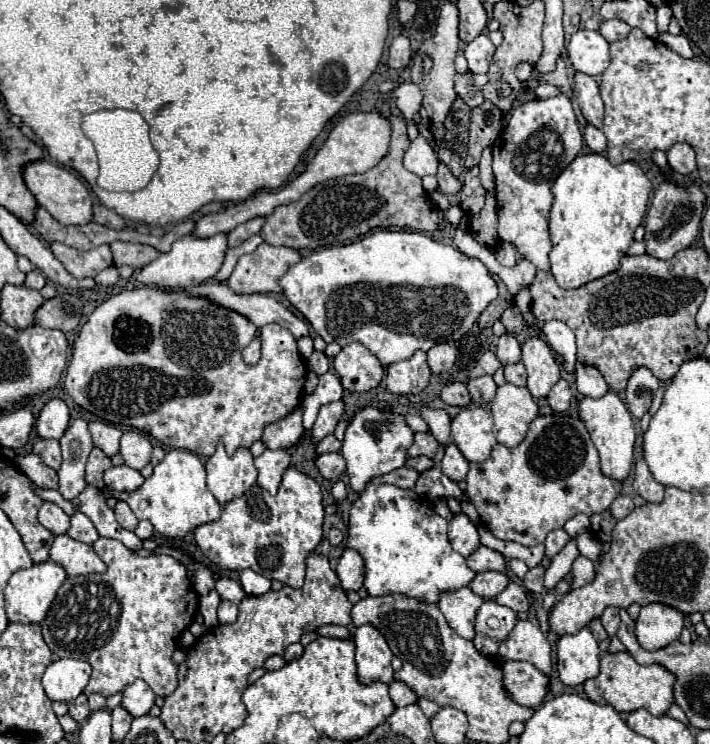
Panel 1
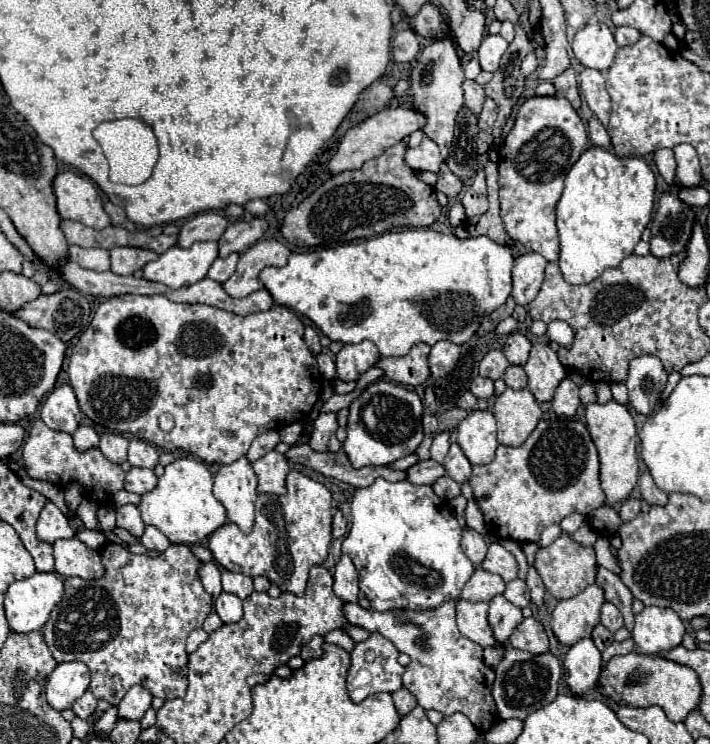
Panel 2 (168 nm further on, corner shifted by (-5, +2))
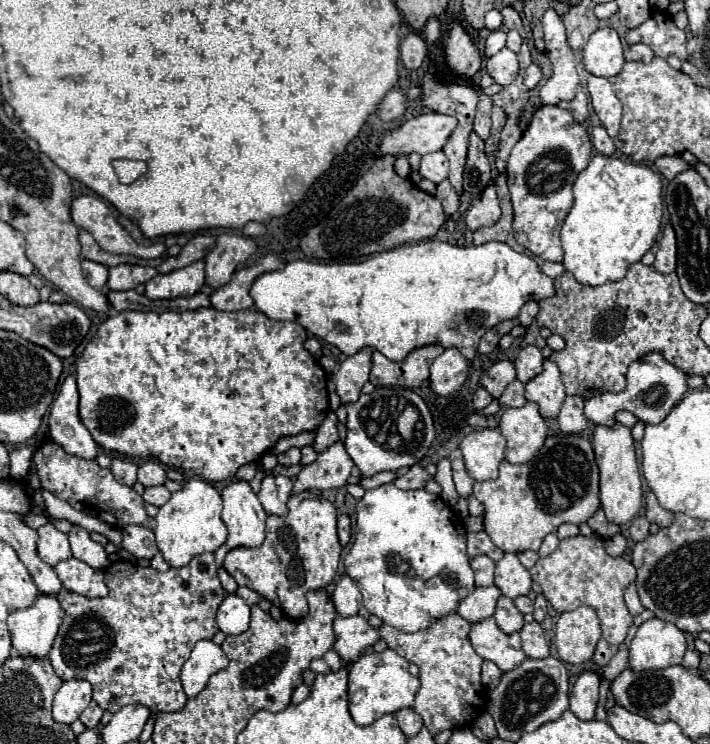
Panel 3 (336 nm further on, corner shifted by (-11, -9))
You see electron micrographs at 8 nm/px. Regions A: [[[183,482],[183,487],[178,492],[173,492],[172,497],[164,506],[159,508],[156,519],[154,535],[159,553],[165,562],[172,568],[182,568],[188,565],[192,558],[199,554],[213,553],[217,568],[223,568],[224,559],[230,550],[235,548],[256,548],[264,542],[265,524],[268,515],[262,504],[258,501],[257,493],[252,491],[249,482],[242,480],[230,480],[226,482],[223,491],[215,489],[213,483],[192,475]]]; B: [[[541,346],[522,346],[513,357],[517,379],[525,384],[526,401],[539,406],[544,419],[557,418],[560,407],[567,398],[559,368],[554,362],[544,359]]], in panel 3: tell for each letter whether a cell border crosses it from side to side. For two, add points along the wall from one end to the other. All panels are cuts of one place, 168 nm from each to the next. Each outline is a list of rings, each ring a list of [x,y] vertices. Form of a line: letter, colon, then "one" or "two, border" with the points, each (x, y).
A: two, border (220, 492), (222, 501), (220, 517), (227, 529), (227, 536), (213, 553)
B: two, border (545, 359), (542, 363), (542, 370), (525, 384)

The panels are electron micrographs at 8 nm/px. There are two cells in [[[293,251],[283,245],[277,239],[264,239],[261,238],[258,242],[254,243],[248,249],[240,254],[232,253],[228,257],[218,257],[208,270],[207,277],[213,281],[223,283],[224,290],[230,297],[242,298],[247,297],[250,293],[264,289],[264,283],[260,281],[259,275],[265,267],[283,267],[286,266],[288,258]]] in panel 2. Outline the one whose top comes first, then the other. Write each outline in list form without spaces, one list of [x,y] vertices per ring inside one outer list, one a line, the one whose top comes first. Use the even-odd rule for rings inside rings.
[[[261,238],[239,254],[236,272],[223,283],[230,297],[247,297],[250,293],[264,289],[259,275],[265,267],[286,266],[293,251],[277,239]]]
[[[232,253],[225,258],[218,257],[210,266],[207,277],[210,277],[213,281],[225,283],[236,272],[238,260],[239,254],[237,253]]]

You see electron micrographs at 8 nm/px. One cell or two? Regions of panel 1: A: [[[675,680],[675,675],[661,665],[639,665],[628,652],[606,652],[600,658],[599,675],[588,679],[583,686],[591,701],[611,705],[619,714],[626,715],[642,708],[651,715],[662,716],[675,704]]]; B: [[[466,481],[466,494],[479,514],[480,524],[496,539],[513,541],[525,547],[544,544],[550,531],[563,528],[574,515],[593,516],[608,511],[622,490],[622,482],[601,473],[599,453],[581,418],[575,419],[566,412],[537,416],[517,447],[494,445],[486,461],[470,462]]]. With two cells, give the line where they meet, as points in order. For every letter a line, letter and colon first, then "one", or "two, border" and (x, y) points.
A: one
B: one

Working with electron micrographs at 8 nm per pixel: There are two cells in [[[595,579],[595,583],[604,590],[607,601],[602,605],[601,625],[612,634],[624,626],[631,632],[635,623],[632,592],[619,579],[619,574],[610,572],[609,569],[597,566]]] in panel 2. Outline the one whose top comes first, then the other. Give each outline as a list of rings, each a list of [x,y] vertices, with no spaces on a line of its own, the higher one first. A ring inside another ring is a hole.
[[[597,566],[595,579],[595,583],[604,590],[606,601],[620,610],[626,629],[631,632],[635,623],[632,592],[619,579],[619,574],[610,572],[609,569]]]
[[[607,602],[602,605],[600,618],[601,625],[604,625],[612,634],[625,626],[620,610],[613,603]]]

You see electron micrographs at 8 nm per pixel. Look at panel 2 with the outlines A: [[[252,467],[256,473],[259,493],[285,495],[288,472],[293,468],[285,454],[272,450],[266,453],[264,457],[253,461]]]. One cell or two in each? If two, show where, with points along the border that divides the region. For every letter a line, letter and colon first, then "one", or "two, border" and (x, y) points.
A: one

